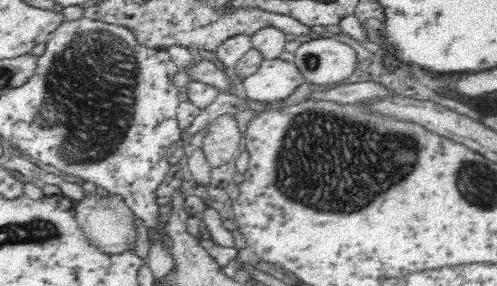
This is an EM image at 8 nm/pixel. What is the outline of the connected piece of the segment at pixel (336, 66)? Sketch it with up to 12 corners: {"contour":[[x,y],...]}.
{"contour":[[329,35],[294,54],[304,81],[340,84],[357,66],[356,52]]}

